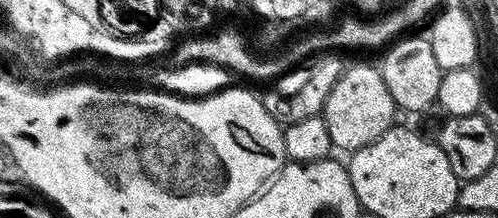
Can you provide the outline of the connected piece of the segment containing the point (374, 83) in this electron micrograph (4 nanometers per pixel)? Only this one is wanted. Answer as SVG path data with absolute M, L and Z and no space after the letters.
M357 63L354 67L346 66L342 70L339 81L327 97L323 114L334 148L338 152L352 153L371 145L394 126L393 111L395 104L380 70L376 66Z

